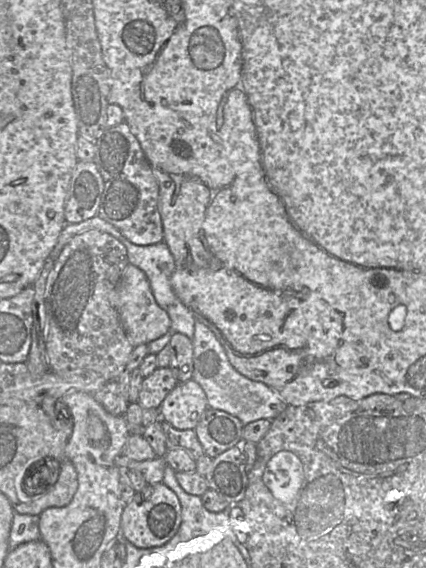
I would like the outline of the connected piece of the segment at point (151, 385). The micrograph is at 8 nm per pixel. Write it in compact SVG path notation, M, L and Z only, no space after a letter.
M157 368L144 378L137 404L143 409L159 409L178 381L170 368Z

